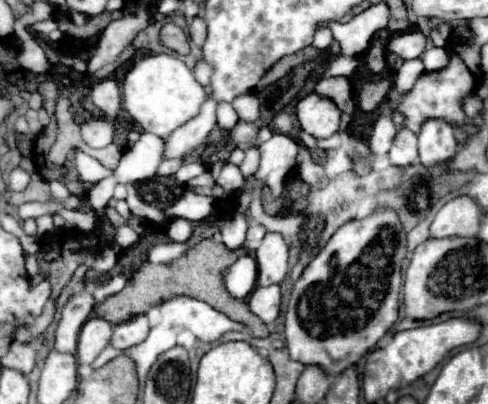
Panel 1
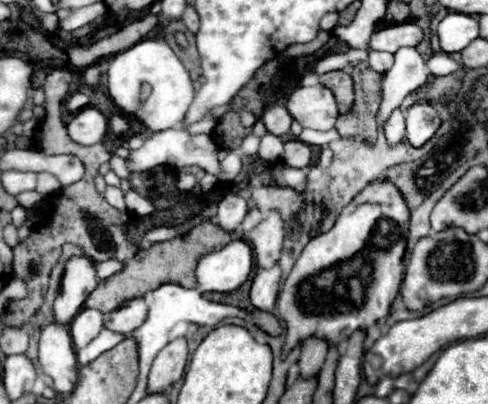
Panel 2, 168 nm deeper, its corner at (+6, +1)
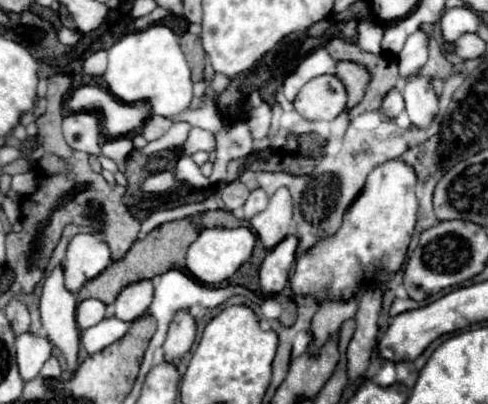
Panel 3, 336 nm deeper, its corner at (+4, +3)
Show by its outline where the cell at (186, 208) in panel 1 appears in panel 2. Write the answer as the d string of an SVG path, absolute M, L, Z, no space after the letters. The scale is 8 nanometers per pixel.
M129 189L129 191L125 193L125 203L127 203L127 209L129 209L131 213L137 213L137 215L149 215L149 213L155 211L153 203L151 203L149 199L141 197L141 195L139 195L137 191L133 191L133 189Z

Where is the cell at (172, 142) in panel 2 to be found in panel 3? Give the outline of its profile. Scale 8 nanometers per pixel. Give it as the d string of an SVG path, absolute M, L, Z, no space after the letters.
M195 127L195 129L189 131L185 143L183 143L181 147L177 147L177 149L179 149L183 155L187 155L187 157L191 157L191 155L197 153L197 151L207 151L207 153L211 153L211 151L215 151L215 135L209 133L209 131L205 131L205 129Z

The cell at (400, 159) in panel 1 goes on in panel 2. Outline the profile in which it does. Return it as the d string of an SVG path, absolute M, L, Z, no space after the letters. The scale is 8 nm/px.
M395 109L385 121L385 137L389 145L395 145L405 139L405 113L401 109Z

